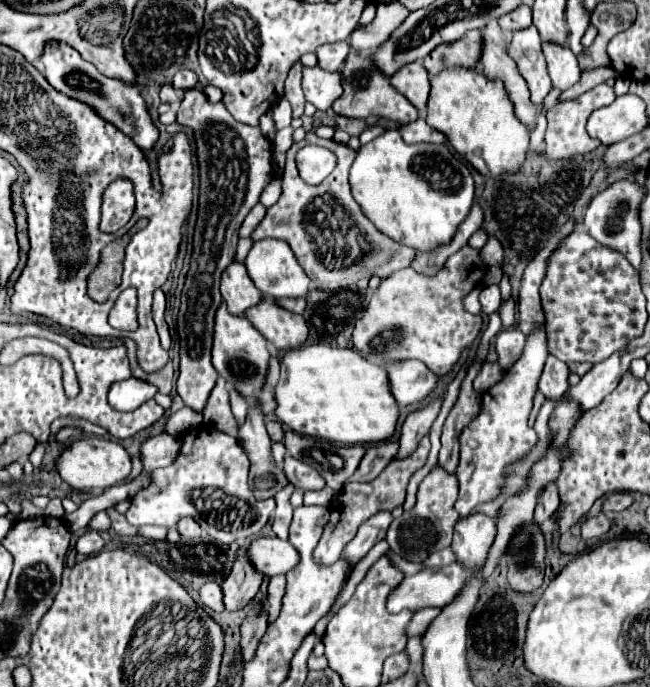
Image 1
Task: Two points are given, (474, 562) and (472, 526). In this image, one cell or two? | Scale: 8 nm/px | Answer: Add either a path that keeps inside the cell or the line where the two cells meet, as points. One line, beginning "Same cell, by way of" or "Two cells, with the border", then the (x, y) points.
Same cell, by way of (473, 544)

